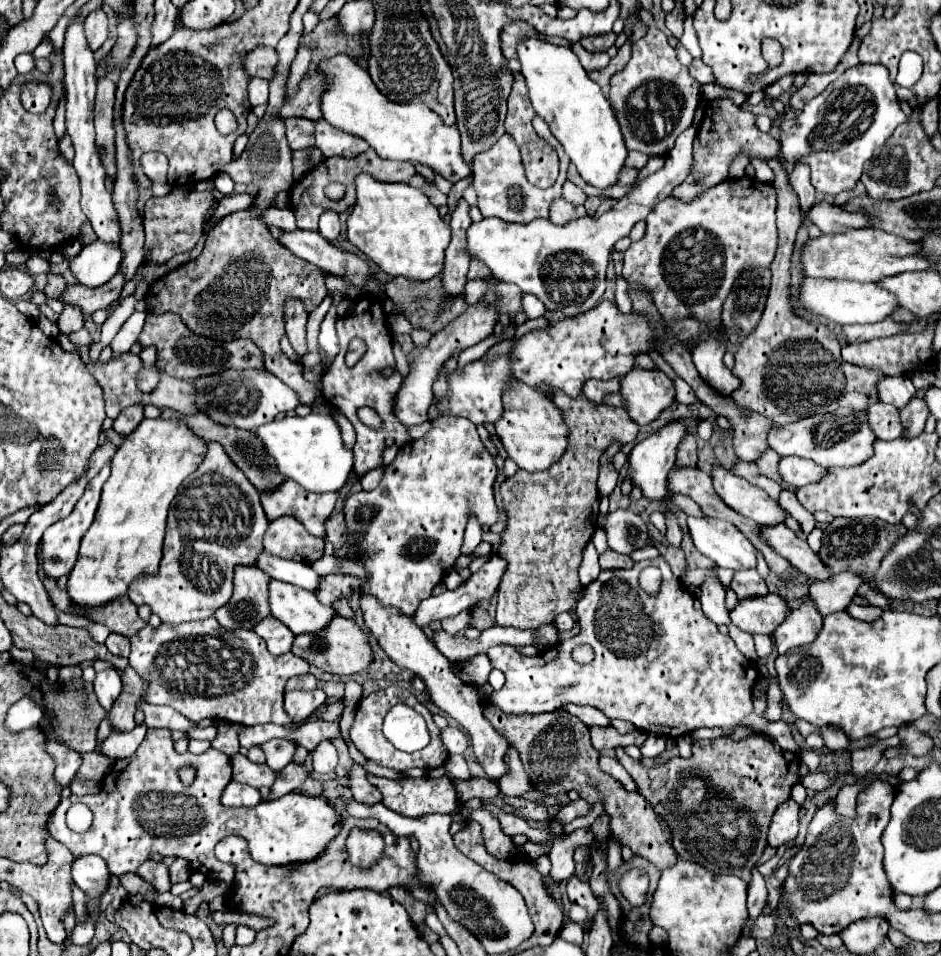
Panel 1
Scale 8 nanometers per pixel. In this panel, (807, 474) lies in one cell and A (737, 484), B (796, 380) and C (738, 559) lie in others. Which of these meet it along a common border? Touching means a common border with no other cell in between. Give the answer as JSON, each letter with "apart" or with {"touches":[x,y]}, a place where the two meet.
{"A":"apart","B":"apart","C":"apart"}

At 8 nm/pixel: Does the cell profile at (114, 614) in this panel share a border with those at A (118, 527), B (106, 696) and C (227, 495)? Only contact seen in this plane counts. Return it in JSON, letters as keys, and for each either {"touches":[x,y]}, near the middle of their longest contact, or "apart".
{"A":{"touches":[104,606]},"B":"apart","C":{"touches":[131,601]}}

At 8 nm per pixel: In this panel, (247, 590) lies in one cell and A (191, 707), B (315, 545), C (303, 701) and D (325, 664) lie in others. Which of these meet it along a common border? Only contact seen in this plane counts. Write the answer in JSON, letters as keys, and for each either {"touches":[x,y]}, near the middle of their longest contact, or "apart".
{"A":{"touches":[228,628]},"B":"apart","C":"apart","D":"apart"}

